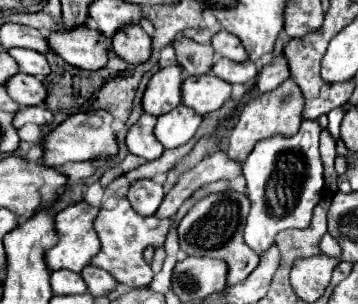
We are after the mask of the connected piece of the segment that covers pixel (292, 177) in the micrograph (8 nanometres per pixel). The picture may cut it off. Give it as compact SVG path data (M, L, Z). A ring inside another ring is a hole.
M302 120L298 134L260 140L260 144L256 144L248 160L242 164L252 204L244 240L258 254L274 242L278 232L286 228L306 228L310 224L312 208L320 202L324 188L324 164L318 152L320 132L322 128L318 120Z

